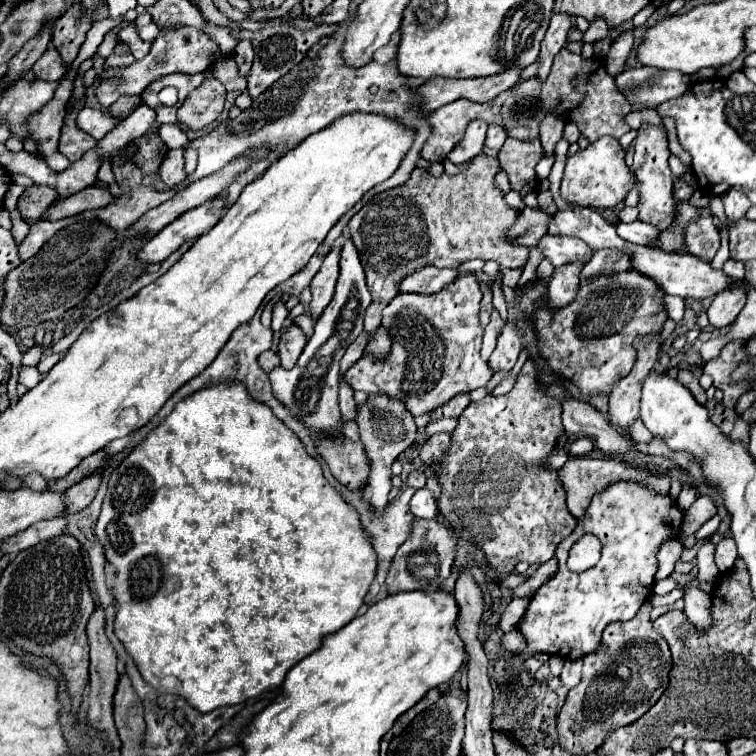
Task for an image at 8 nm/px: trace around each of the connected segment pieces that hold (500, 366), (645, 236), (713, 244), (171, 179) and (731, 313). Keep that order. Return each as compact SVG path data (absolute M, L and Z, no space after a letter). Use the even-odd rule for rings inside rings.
M504 327L488 365L494 371L510 371L520 351L522 351L522 333L516 327Z
M632 221L632 223L618 223L616 225L616 233L624 239L624 241L630 241L630 243L636 243L636 245L646 245L646 243L652 243L658 235L658 229L650 223L642 223L642 221Z
M706 207L706 211L700 215L700 219L696 223L688 225L686 249L690 255L710 263L714 259L718 247L720 247L720 235L718 235L718 229L714 227L710 209Z
M184 149L168 151L160 166L160 177L166 174L166 187L178 187L188 175L184 171ZM166 160L166 161L165 161Z
M734 283L734 287L728 287L724 293L716 295L712 305L708 307L708 321L714 329L724 329L732 325L732 319L742 311L746 299L744 283Z

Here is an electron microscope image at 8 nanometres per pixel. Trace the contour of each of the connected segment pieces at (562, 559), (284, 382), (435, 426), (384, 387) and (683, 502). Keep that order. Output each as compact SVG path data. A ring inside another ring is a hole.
M618 481L604 489L604 493L596 493L574 533L556 547L560 565L556 577L532 595L528 609L518 623L518 631L526 637L526 649L512 657L498 657L494 663L494 679L502 687L502 697L510 695L508 683L518 679L524 661L534 653L542 651L564 659L586 657L598 649L606 625L632 619L652 595L654 573L658 569L656 553L660 551L660 545L680 535L682 521L684 511L676 505L676 499L670 497L670 493L660 495L640 483ZM586 533L600 539L602 557L594 567L582 573L570 573L566 567L568 551Z
M346 239L340 251L340 277L336 283L336 293L332 303L324 309L322 317L314 325L314 333L308 339L296 367L292 369L282 369L276 367L270 371L270 381L272 381L272 391L280 403L288 407L288 411L300 419L306 429L312 435L332 435L340 437L342 435L342 415L338 407L338 375L340 375L340 359L346 351L346 347L362 333L362 323L364 323L364 313L370 305L370 293L366 287L364 279L364 269L358 257L358 251L352 243L352 239ZM312 393L320 395L320 401L316 405L314 413L304 413L304 401L312 397Z
M438 419L426 427L426 433L428 437L432 437L436 433L452 433L454 429L456 429L456 419Z
M472 273L460 275L444 291L432 295L402 293L382 311L382 325L392 339L388 359L362 355L346 373L354 391L388 395L402 401L412 415L424 415L448 403L458 393L486 387L494 371L480 357L484 327L478 321L482 289Z
M684 481L684 483L682 483L682 491L680 491L680 495L678 495L678 505L680 505L682 509L688 509L698 497L700 497L700 493L698 493L688 481Z

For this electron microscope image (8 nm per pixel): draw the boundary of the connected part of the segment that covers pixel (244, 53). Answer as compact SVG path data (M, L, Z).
M240 41L236 45L236 51L234 51L234 59L238 63L238 69L242 75L246 75L250 71L250 65L252 65L252 57L254 57L254 49L252 49L252 43L250 41Z

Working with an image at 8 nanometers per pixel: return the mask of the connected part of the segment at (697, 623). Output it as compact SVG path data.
M688 587L686 595L684 595L684 613L688 617L688 621L692 621L694 627L698 627L698 631L708 631L708 627L712 627L712 599L710 595L706 595L702 589L696 587Z

